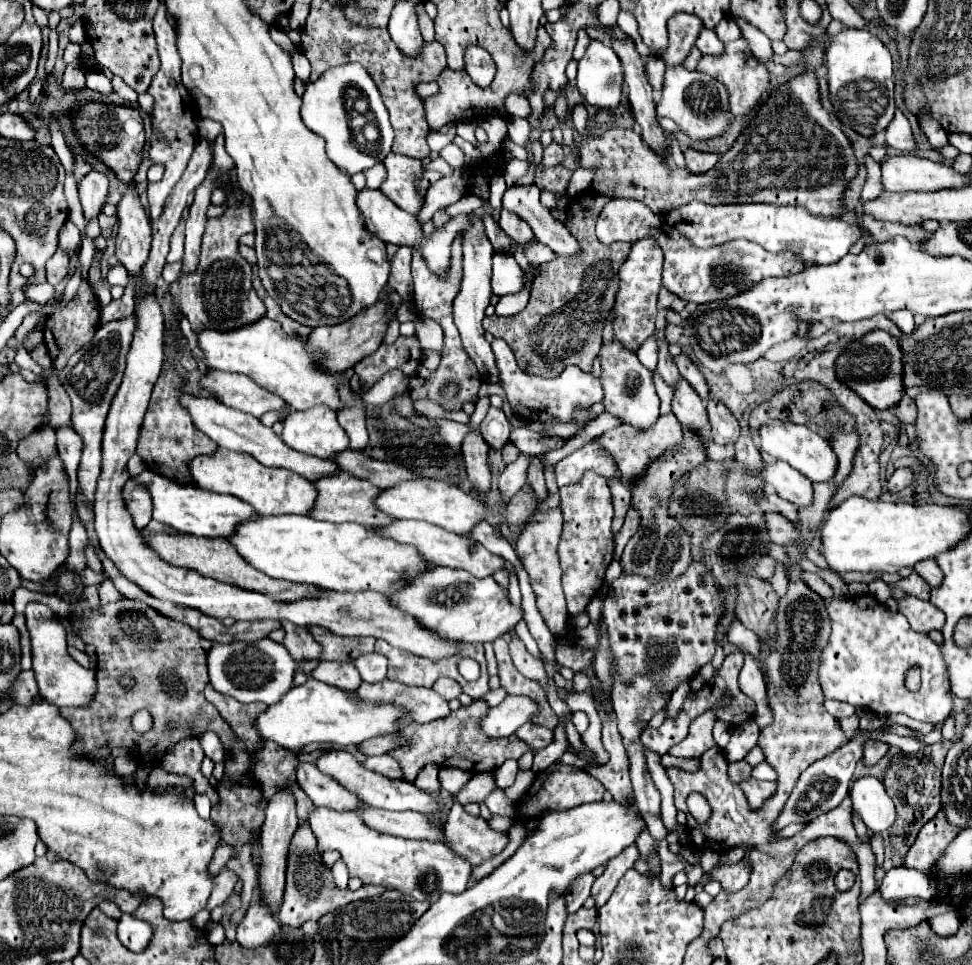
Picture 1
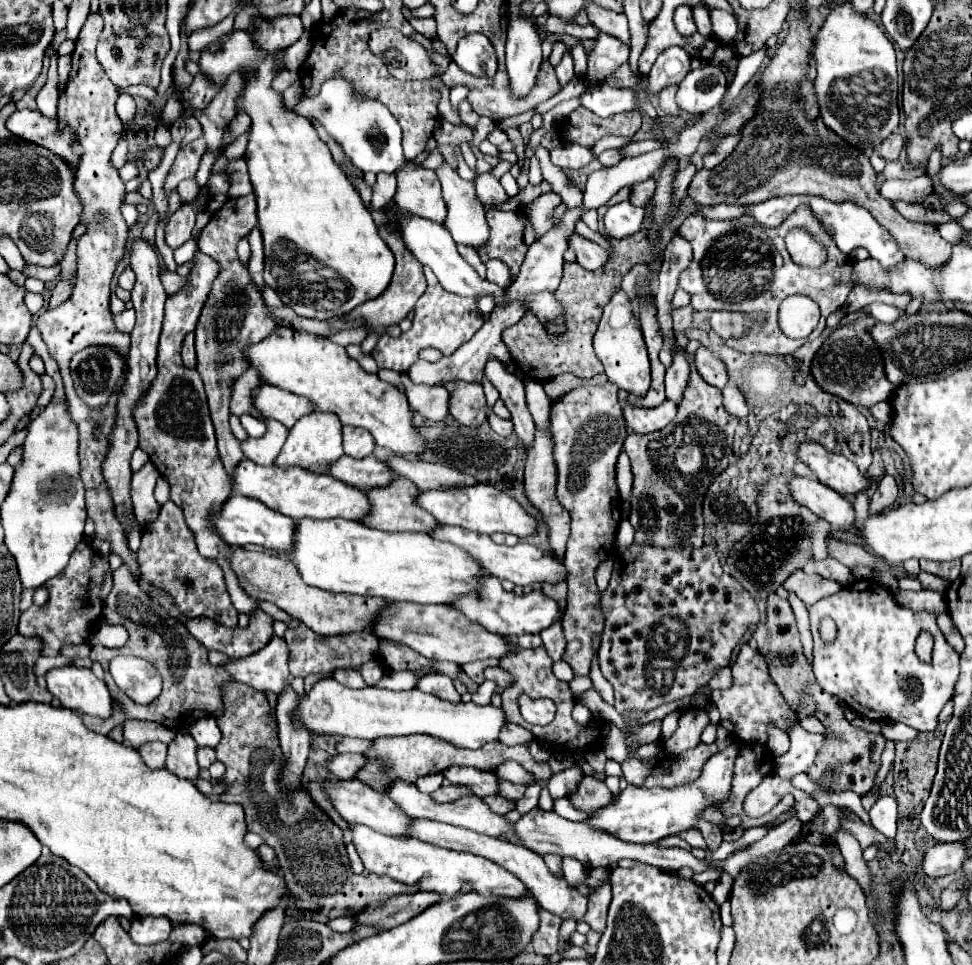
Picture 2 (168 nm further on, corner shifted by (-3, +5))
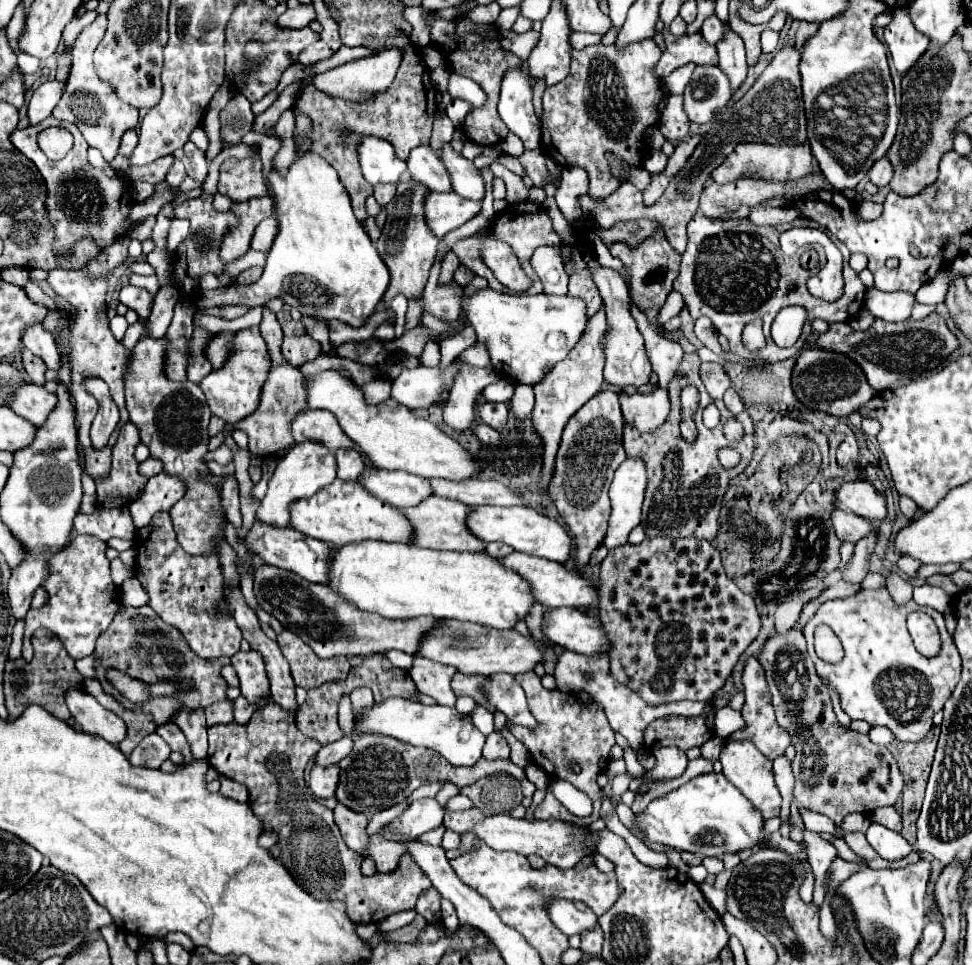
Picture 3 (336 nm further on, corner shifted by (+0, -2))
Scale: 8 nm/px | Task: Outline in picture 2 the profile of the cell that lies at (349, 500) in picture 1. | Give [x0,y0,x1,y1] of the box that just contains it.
[365,478,439,534]

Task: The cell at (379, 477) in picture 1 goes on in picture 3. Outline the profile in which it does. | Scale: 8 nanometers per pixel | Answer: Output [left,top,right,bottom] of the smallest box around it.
[430,479,524,505]

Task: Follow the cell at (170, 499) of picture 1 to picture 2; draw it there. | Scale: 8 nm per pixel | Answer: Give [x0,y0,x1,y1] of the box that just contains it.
[213,496,297,552]

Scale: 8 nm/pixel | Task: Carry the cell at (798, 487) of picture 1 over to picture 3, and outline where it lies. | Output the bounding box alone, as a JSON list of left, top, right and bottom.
[830,507,870,543]

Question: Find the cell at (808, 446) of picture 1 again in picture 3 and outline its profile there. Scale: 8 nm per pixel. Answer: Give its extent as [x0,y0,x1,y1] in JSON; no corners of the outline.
[836,481,886,521]

